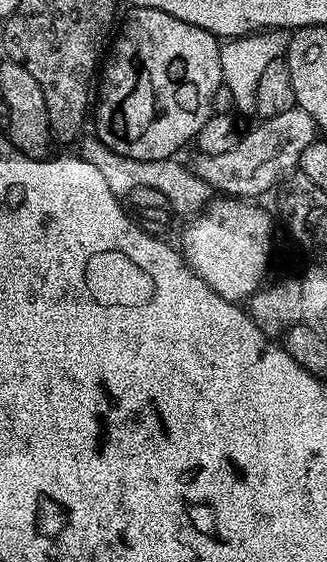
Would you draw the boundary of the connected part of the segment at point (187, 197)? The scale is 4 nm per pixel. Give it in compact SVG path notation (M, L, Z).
M95 137L86 139L79 144L79 147L81 146L78 151L79 158L90 161L90 165L94 165L94 169L98 169L98 173L102 173L106 185L110 185L110 189L117 197L126 197L130 193L130 189L138 189L139 187L158 189L158 193L166 195L172 205L173 212L179 216L180 214L191 214L190 216L199 214L209 204L212 191L208 183L195 170L190 171L182 164L176 163L175 158L138 161L114 153L100 139Z

